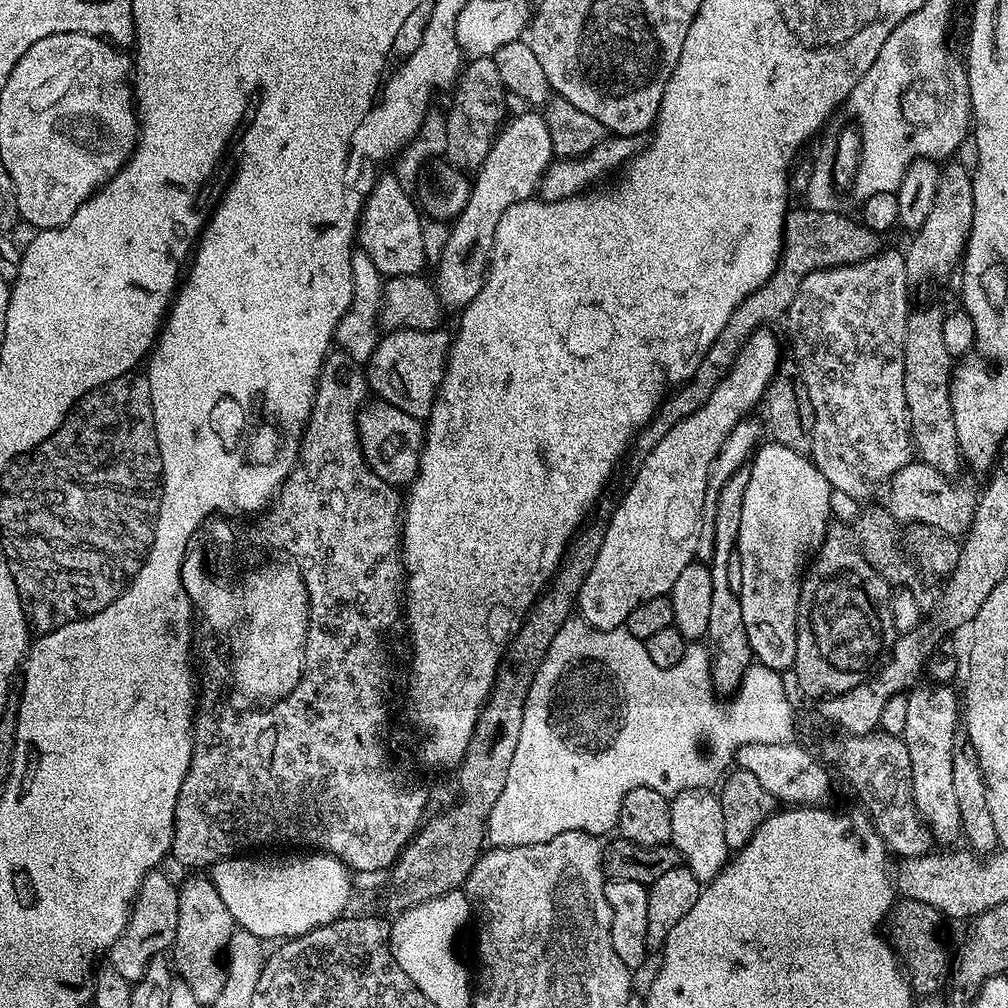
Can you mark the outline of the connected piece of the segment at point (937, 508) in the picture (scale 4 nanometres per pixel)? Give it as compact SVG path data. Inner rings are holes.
M910 462L892 475L890 487L887 489L886 511L901 525L925 524L939 532L946 532L949 536L959 537L967 533L972 524L978 496L975 491L972 493L970 489L952 483L956 482L934 470L934 466Z

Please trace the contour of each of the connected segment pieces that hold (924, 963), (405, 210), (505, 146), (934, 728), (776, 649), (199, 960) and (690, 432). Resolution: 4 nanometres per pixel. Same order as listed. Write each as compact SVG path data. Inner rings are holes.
M900 898L893 903L892 911L886 917L886 936L892 945L901 965L910 977L913 993L917 997L929 997L949 971L950 958L940 941L940 920L942 913L934 906L921 900ZM948 964L948 966L947 966Z
M394 174L380 177L373 186L370 196L363 201L358 221L357 241L375 268L383 277L419 275L425 267L426 256L423 247L423 221L411 195L400 188Z
M524 110L512 121L501 127L492 143L490 154L475 173L471 181L472 192L460 215L451 221L448 241L441 252L439 263L444 266L444 276L434 280L434 287L441 305L448 304L455 310L463 310L484 285L486 265L490 255L490 241L502 214L520 200L531 200L537 195L537 188L544 172L554 160L550 130L543 115L536 110Z
M921 686L913 687L911 691L907 693L909 705L907 707L906 717L902 719L902 725L904 725L904 732L902 731L902 739L903 739L904 745L906 746L906 750L910 750L910 770L912 771L912 797L914 798L914 806L916 807L916 812L917 814L920 815L921 821L923 821L923 823L926 825L933 841L940 843L940 840L941 840L942 843L948 844L951 842L951 840L957 839L959 841L962 836L962 833L960 831L960 815L958 814L958 801L954 794L954 750L958 747L958 739L956 740L956 728L958 732L958 727L961 725L961 722L962 722L962 704L961 704L961 701L958 699L957 689L956 689L956 692L954 690L955 687L952 687L952 686L931 686L932 688L920 688L920 687Z
M770 440L761 443L751 457L750 480L742 500L741 525L736 539L736 559L742 566L742 587L738 597L742 606L745 634L751 655L770 669L786 672L794 662L797 646L797 606L800 586L810 559L819 551L830 530L830 510L834 489L809 457Z
M204 874L189 876L178 888L178 930L170 949L170 964L201 1006L210 1006L222 991L226 965L222 957L231 942L234 921L212 880Z
M767 327L758 328L748 335L746 343L740 347L732 367L721 376L716 388L706 398L706 402L675 424L664 435L662 442L654 446L643 457L640 469L632 480L632 485L624 492L620 505L612 512L608 528L603 529L602 546L596 555L594 566L578 597L578 616L590 628L600 632L615 632L627 622L627 616L636 606L659 596L668 596L678 574L697 559L695 547L698 543L702 525L704 499L710 491L709 476L712 464L719 455L723 443L734 430L737 423L749 415L756 403L765 399L768 385L775 377L776 368L782 361L780 344Z

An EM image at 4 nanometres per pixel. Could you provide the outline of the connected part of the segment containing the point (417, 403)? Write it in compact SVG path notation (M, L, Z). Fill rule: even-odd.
M397 328L381 335L372 357L366 361L366 379L369 389L381 401L417 418L427 418L436 400L436 393L444 379L444 366L450 347L449 333L444 330L419 332Z

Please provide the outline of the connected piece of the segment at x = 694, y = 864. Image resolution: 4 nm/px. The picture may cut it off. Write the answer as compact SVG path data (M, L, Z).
M707 789L682 791L671 799L670 810L670 843L679 852L683 867L688 868L690 874L702 882L713 880L730 859L719 797Z

